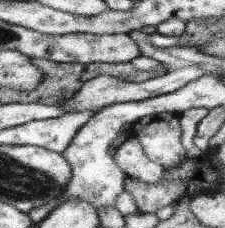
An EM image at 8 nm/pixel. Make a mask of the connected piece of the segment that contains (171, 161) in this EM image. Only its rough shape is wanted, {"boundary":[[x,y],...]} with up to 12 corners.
{"boundary":[[178,113],[132,123],[131,134],[161,166],[187,160]]}

